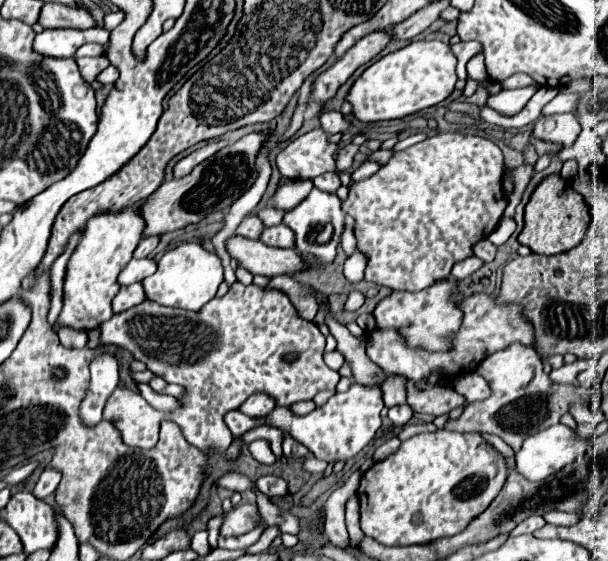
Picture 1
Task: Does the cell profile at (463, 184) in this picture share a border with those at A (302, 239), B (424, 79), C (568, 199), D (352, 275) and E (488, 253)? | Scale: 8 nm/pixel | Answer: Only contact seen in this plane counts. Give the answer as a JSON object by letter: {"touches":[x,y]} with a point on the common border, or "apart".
{"A":{"touches":[344,209]},"B":"apart","C":"apart","D":{"touches":[366,263]},"E":{"touches":[475,243]}}

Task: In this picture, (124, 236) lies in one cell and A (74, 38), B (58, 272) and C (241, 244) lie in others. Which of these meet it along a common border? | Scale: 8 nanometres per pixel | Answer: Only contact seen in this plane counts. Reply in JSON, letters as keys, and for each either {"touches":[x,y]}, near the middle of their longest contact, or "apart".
{"A":"apart","B":{"touches":[63,279]},"C":"apart"}

